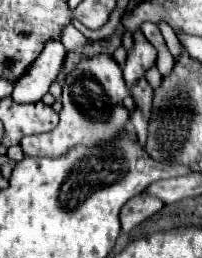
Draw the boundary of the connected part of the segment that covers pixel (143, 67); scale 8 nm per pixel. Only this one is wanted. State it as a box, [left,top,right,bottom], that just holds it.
[123,32,157,88]

